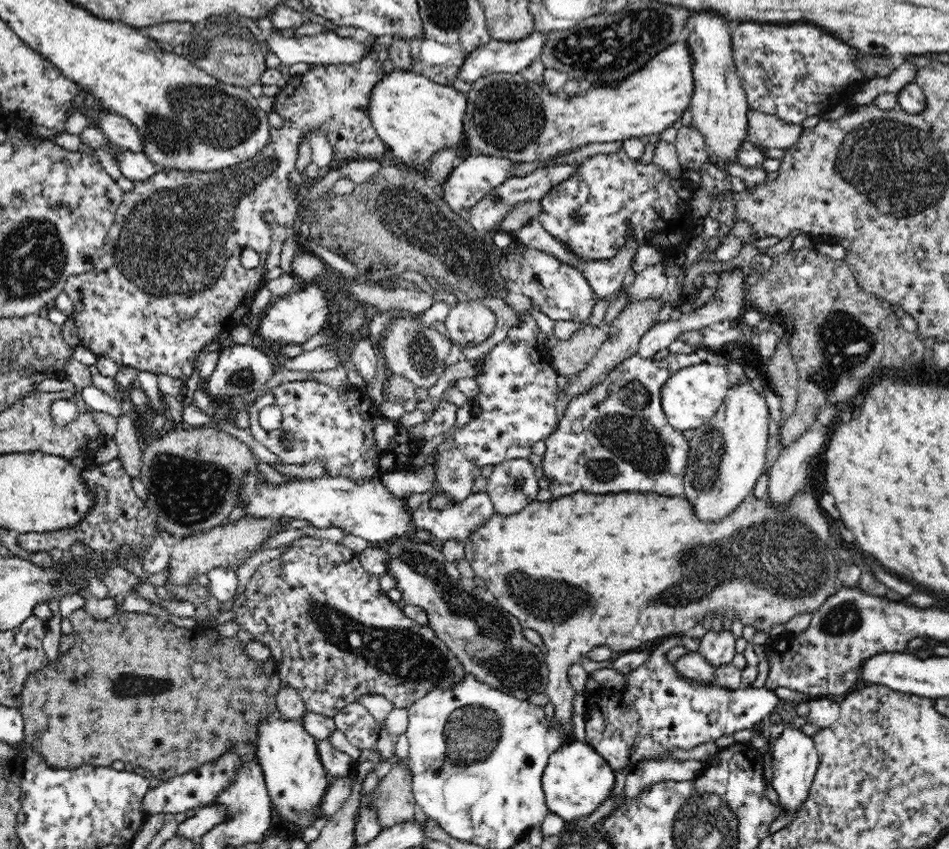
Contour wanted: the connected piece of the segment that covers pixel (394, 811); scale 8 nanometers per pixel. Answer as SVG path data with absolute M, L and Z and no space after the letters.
M393 759L393 767L379 784L379 798L375 801L378 821L383 829L412 822L416 810L411 771L406 763L398 764Z

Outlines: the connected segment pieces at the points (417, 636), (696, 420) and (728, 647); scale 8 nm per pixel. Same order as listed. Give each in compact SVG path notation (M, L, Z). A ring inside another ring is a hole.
M303 536L293 540L280 558L260 565L251 576L246 585L244 593L238 595L234 600L231 610L231 618L235 620L240 629L252 634L254 640L262 642L271 650L271 659L277 663L277 675L280 677L282 687L292 687L298 691L308 711L323 714L333 718L347 704L361 698L362 695L382 695L388 699L396 708L410 708L416 700L429 694L432 690L446 690L448 687L456 687L465 679L467 672L460 660L442 642L433 628L427 624L418 624L415 620L408 618L401 609L402 604L391 601L388 593L380 588L379 577L372 572L366 572L362 567L361 558L358 553L348 549L342 542L333 543L318 536Z
M709 358L705 363L692 365L674 373L661 388L661 405L670 426L678 431L698 430L718 413L730 388L724 362Z
M710 628L700 639L699 653L706 657L706 662L716 670L722 664L733 662L736 640L730 629L724 628L721 632L715 632Z

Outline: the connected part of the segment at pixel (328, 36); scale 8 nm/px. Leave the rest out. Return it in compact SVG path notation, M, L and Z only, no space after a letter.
M273 30L266 37L266 46L280 58L281 64L288 67L292 64L298 64L298 62L306 62L306 64L310 65L321 64L322 66L327 64L341 65L361 62L366 55L373 51L373 44L377 43L375 38L376 36L371 35L363 43L360 43L353 37L340 37L334 31L323 31L313 36L286 38L280 31Z

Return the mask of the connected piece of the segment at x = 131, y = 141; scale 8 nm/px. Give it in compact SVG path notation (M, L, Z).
M102 111L97 115L97 126L109 138L110 142L127 151L143 153L145 140L142 140L141 132L129 120L123 116Z

